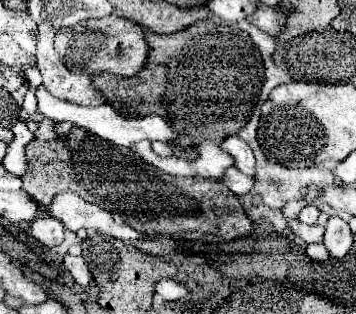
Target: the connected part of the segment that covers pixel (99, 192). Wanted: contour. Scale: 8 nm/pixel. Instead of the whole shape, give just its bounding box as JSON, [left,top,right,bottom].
[22,126,252,244]

